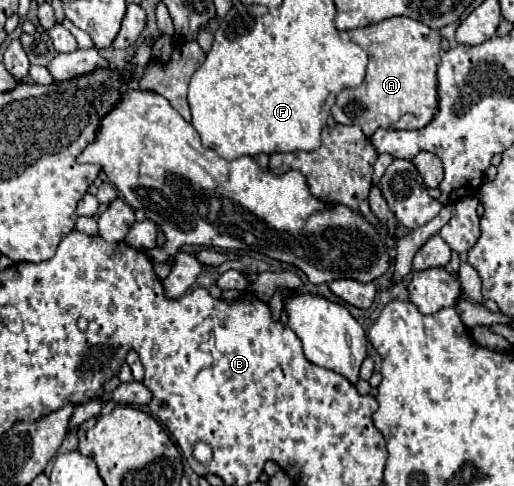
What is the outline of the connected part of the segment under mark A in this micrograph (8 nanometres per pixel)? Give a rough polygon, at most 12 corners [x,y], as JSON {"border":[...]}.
{"border":[[394,16],[348,32],[368,52],[338,124],[424,128],[440,34]]}

